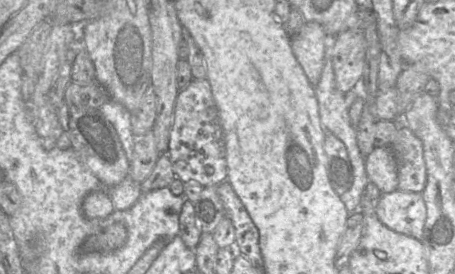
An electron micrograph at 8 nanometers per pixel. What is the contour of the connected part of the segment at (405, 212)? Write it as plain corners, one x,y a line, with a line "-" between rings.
400,190
384,193
376,201
375,213
389,229
417,240
423,239
427,208
422,193

